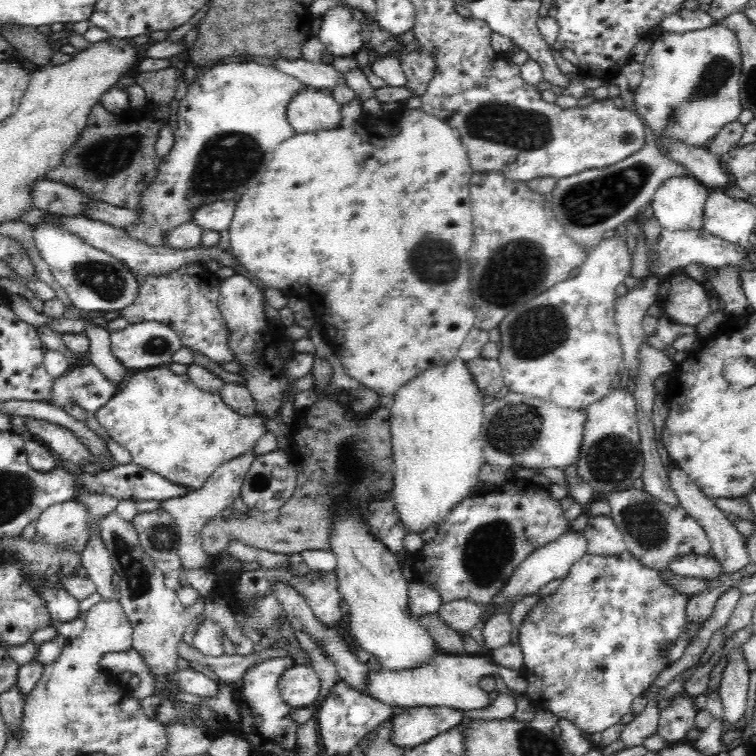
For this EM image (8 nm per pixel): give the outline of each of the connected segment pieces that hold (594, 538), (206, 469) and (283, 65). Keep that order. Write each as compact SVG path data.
M591 516L585 526L588 553L594 556L620 556L627 551L623 534L610 516Z
M168 365L139 370L94 414L111 438L129 450L134 464L159 474L172 484L186 487L188 492L202 488L214 470L224 462L253 450L254 444L267 431L264 419L258 414L245 417L234 412L220 394L204 392L187 374L173 373Z
M302 58L296 60L276 59L275 68L285 75L294 76L311 89L330 89L346 84L346 74L339 72L330 63L312 63Z

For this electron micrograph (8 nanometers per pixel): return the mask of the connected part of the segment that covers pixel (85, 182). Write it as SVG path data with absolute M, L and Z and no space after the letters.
M173 63L168 68L138 74L136 83L145 91L146 106L137 113L108 112L102 104L95 104L86 128L62 162L46 173L48 179L77 188L93 200L140 212L141 196L156 175L162 160L157 156L156 143L160 130L168 125L158 113L175 100L181 72Z

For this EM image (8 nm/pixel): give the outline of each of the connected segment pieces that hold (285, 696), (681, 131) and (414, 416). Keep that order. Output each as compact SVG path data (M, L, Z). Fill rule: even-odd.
M294 663L278 681L280 697L291 708L308 708L315 704L321 687L320 678L308 664Z
M713 24L708 28L685 32L685 33L663 33L660 36L655 38L654 43L649 50L645 61L643 62L643 80L642 83L632 92L632 101L634 102L634 108L636 113L640 115L640 119L644 121L644 126L648 127L652 131L652 135L656 137L655 142L657 142L657 148L661 152L661 156L670 159L668 155L668 142L670 140L676 140L689 148L702 148L708 145L708 142L714 139L714 136L717 136L719 132L726 125L738 121L738 118L743 111L742 102L741 102L741 82L740 77L742 76L742 55L741 48L739 47L739 40L737 36L724 24L716 25Z
M458 358L447 365L425 370L409 383L402 385L393 395L390 413L391 445L393 448L393 488L391 490L394 510L400 517L404 534L421 535L431 527L440 528L450 511L479 483L479 472L485 463L484 441L481 437L483 408L487 399L474 385L466 363Z

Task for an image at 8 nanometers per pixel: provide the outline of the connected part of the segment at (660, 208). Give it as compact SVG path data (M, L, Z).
M692 176L665 180L651 198L654 218L660 228L678 231L704 229L704 208L710 189Z

